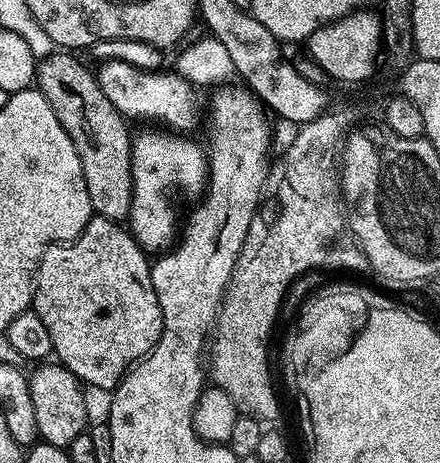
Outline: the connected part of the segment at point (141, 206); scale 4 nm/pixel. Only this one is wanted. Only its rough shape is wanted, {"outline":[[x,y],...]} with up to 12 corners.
{"outline":[[145,134],[133,144],[128,229],[142,250],[174,241],[170,185],[200,191],[207,154]]}

